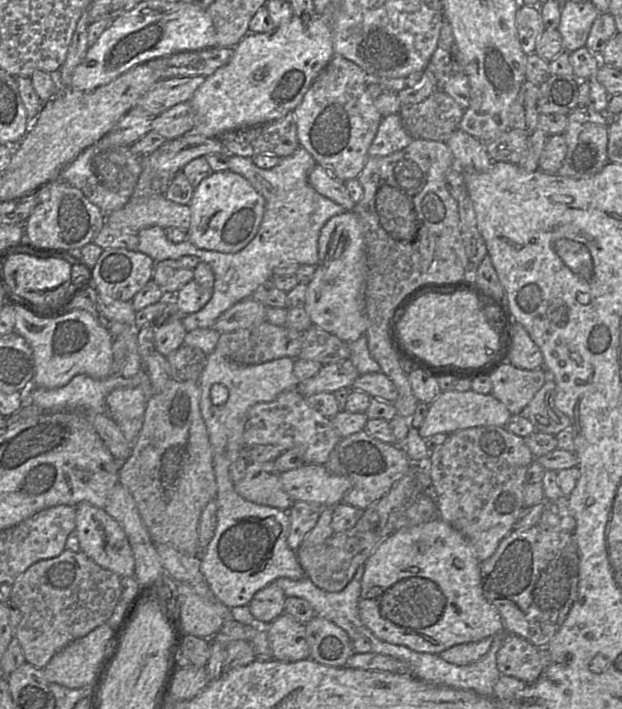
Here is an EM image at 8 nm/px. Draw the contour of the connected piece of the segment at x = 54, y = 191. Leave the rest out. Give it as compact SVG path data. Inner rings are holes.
M60 179L50 181L36 191L39 204L24 222L25 241L49 249L79 249L89 243L102 229L106 216L80 191Z

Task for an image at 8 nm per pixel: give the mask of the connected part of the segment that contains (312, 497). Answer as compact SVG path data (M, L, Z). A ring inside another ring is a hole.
M321 464L302 466L280 474L282 486L294 501L305 501L322 507L336 506L350 488L348 478L330 473Z

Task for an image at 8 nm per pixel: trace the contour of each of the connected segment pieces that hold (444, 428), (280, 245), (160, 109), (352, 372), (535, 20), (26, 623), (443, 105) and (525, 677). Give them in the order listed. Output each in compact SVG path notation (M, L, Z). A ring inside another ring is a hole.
M473 390L464 392L444 391L429 404L428 414L418 428L419 435L427 439L435 434L452 434L456 431L484 426L504 427L511 416L506 406L492 394L479 394Z
M301 146L271 169L259 168L252 158L231 156L228 159L228 171L243 176L265 199L265 212L258 232L246 247L236 253L200 249L189 240L173 243L167 238L165 229L159 226L137 232L139 244L136 251L146 254L155 263L190 255L211 267L214 274L211 299L199 311L182 316L187 332L212 327L220 315L236 303L250 298L259 285L271 279L273 269L281 262L294 260L300 265L317 265L318 240L322 227L331 217L346 210L319 194L309 184L308 176L316 164L314 158Z
M178 77L160 80L138 100L136 107L155 118L179 103L190 101L206 77Z
M350 359L323 365L311 378L300 381L296 389L307 397L320 392L334 392L343 387L352 387L359 376Z
M522 4L517 10L515 24L523 52L534 53L536 40L545 30L539 7Z
M67 549L55 558L32 564L18 576L6 595L21 612L21 621L14 628L14 637L19 641L26 663L44 669L65 646L106 623L120 600L120 580L121 577L100 567L82 551L73 552Z
M437 90L420 103L401 105L399 115L413 139L447 142L451 133L458 129L464 110L449 95Z
M506 633L496 663L500 675L533 683L542 672L541 649L519 635Z

